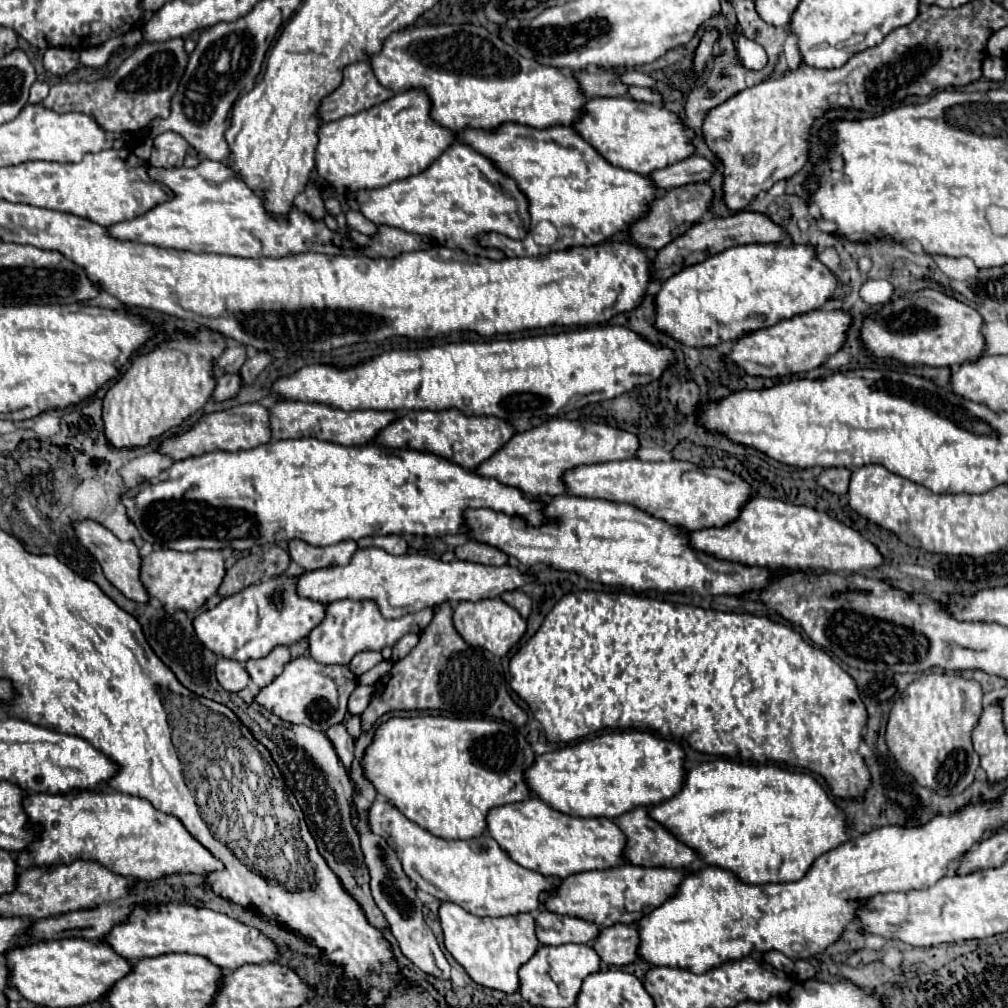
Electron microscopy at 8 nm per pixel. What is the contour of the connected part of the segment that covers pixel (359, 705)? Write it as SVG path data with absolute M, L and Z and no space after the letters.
M357 686L355 692L349 696L349 714L361 716L371 702L371 694L373 694L371 686Z

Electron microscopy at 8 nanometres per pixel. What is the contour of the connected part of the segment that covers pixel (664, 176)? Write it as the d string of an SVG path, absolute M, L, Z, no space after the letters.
M691 156L691 158L685 158L683 162L677 162L675 166L667 166L667 170L657 170L649 176L659 188L671 190L693 182L707 182L713 174L715 174L713 162L709 162L703 156Z

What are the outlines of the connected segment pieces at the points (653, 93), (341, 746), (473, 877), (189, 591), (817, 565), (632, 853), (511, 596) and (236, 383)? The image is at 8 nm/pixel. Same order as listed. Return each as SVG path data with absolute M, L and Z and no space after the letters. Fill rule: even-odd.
M633 86L633 88L629 88L629 96L635 98L635 100L641 100L641 102L649 102L649 104L655 104L655 106L661 104L663 106L663 96L655 88L639 88L639 86Z
M343 724L331 726L325 734L327 734L327 738L333 742L333 746L335 746L335 750L337 750L337 756L339 756L339 760L343 762L343 768L347 770L347 774L351 774L353 748L351 748L351 738L349 738L345 726L343 726Z
M377 796L369 810L371 830L387 838L391 848L401 858L403 870L425 892L441 902L455 902L475 916L511 916L521 912L541 910L541 894L557 892L559 880L527 870L511 860L511 856L489 836L471 840L445 840L437 838L419 824L411 822L387 798Z
M155 550L151 556L143 558L141 578L151 598L161 600L167 612L173 610L195 612L197 608L201 608L201 604L205 604L207 598L217 594L225 578L225 556L221 550L195 550L195 552Z
M751 498L739 514L739 522L723 528L697 530L691 534L691 546L721 560L733 560L757 566L783 566L799 570L827 570L827 572L867 572L885 564L879 548L861 536L857 530L845 526L827 512L807 506L795 506L773 498Z
M641 806L641 808L635 808L635 810L627 812L627 814L623 814L621 818L617 818L617 822L619 822L619 826L623 826L623 832L627 834L627 850L625 850L625 856L635 866L689 868L699 858L699 854L693 848L689 848L687 844L683 844L681 840L677 840L675 834L669 828L665 828L659 822L655 822L649 816L649 808L647 806Z
M521 590L505 592L505 594L501 594L501 598L503 598L507 604L511 604L515 610L519 610L519 614L521 614L523 618L527 618L527 616L530 615L532 602L531 598L529 598L525 592L521 592ZM521 610L525 610L525 612L521 612Z
M225 374L217 380L217 386L215 386L215 392L213 392L213 400L215 402L225 402L225 400L231 400L237 396L241 388L241 378L239 374Z

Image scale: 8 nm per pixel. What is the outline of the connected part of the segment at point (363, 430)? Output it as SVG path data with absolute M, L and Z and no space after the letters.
M283 400L277 402L271 412L271 430L273 440L285 440L285 438L323 438L327 442L339 442L345 446L363 446L373 442L383 428L387 428L391 422L399 418L393 410L339 410L329 404L317 404L317 402L297 402L297 400Z

